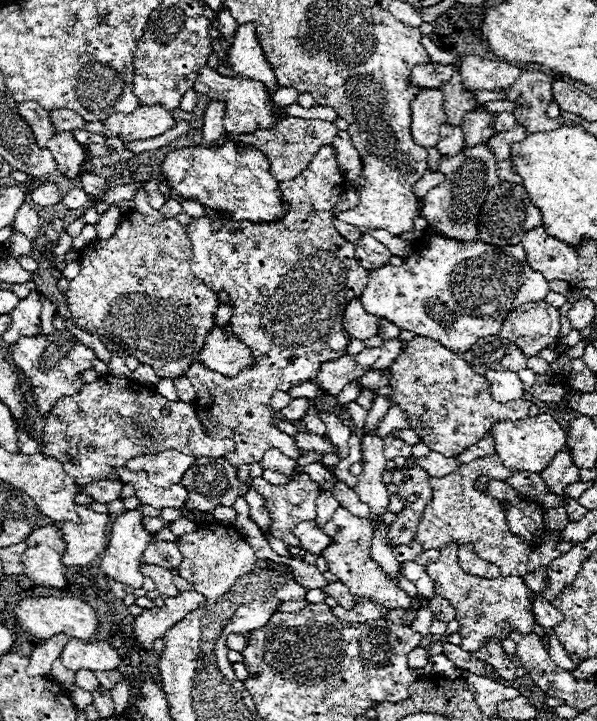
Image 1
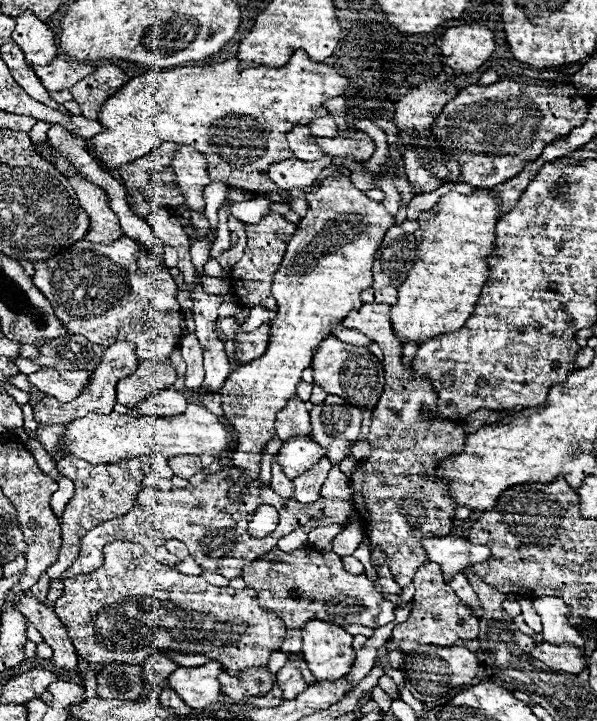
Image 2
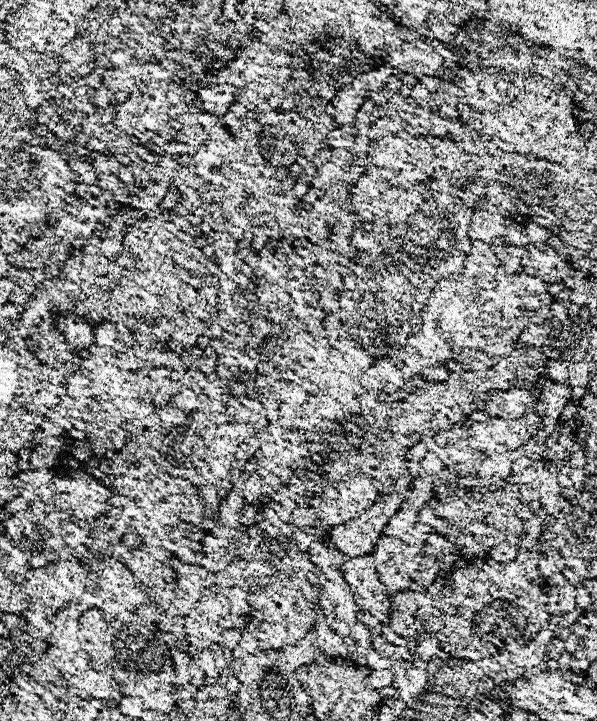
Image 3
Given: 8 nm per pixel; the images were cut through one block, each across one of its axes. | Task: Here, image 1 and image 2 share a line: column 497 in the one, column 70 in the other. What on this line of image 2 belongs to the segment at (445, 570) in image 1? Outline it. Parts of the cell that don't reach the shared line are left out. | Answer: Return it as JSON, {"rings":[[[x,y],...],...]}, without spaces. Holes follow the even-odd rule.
{"rings":[[[114,540],[104,546],[104,564],[98,570],[64,580],[64,592],[56,600],[54,612],[66,626],[78,656],[88,664],[142,664],[146,656],[162,652],[176,664],[186,666],[218,660],[228,674],[238,674],[248,666],[266,666],[270,652],[282,646],[286,634],[284,620],[276,616],[276,612],[258,606],[254,590],[212,586],[202,576],[188,576],[156,562],[148,552],[144,552],[140,544],[122,540]]]}

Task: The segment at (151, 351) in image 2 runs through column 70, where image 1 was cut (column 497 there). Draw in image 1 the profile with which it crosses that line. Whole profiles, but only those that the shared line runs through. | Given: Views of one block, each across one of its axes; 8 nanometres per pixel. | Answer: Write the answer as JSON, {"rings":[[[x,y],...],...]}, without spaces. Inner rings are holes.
{"rings":[[[432,234],[426,244],[410,250],[402,266],[386,264],[372,270],[360,302],[370,314],[390,320],[400,330],[432,338],[460,354],[468,352],[478,338],[498,334],[512,310],[526,302],[540,302],[548,292],[548,280],[530,268],[522,246],[460,242]]]}

